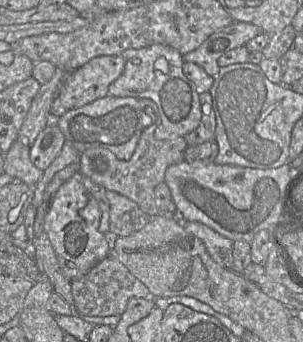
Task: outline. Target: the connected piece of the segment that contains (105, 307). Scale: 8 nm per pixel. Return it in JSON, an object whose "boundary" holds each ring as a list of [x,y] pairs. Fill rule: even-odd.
{"boundary":[[[112,253],[93,266],[85,275],[71,281],[73,304],[78,314],[87,316],[121,316],[131,298],[151,297],[148,288]]]}

